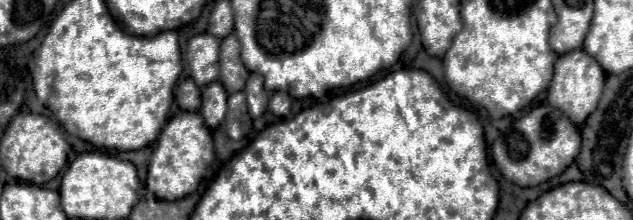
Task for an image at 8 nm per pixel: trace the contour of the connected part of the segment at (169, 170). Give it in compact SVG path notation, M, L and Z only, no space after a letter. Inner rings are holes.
M180 111L174 115L162 129L156 149L150 157L148 165L148 181L146 187L164 201L176 201L184 195L196 191L206 167L214 161L214 141L208 125L198 113L184 113Z

